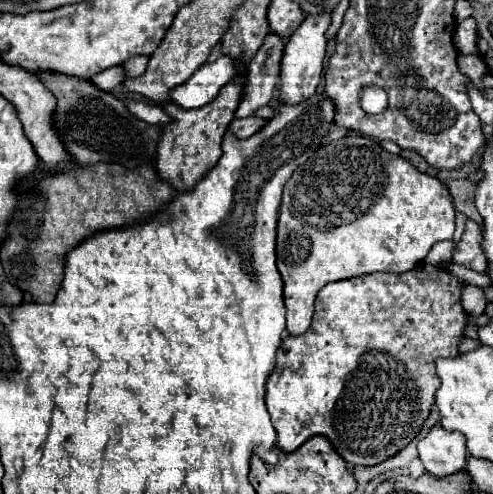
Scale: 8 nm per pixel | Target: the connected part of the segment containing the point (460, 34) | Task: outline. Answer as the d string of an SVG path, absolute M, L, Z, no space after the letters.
M465 18L455 30L455 48L459 54L477 54L477 22Z

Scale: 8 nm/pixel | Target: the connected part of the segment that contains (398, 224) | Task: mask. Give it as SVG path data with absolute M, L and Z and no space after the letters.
M345 136L339 140L333 140L329 144L323 144L303 166L299 166L293 176L289 178L289 182L285 184L285 192L283 192L283 202L281 202L281 212L279 212L279 224L277 224L277 268L281 272L283 284L285 284L285 306L287 306L287 330L289 334L303 334L309 326L311 326L311 316L313 316L313 302L317 292L329 284L329 282L337 282L337 280L347 280L353 276L363 276L363 274L371 274L371 272L409 272L413 270L419 262L423 262L423 258L427 256L429 248L439 242L439 240L451 240L453 232L455 232L455 204L453 204L453 196L447 196L449 190L447 186L439 180L433 178L429 174L419 172L409 160L401 158L399 154L389 154L381 148L381 144L373 138L373 136Z

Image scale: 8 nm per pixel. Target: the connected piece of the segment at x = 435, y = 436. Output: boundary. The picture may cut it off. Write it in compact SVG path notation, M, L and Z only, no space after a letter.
M439 424L433 426L419 442L419 458L425 470L437 478L463 470L465 456L465 436L461 432L449 432Z

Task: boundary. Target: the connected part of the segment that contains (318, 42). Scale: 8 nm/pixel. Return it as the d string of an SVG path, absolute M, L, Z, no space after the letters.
M321 12L317 16L309 14L287 40L283 60L281 60L281 84L279 84L283 102L299 104L315 94L315 88L317 88L317 84L321 80L321 72L323 72L323 58L325 58L327 42L329 42L329 38L327 38L329 26L331 26L331 12Z

